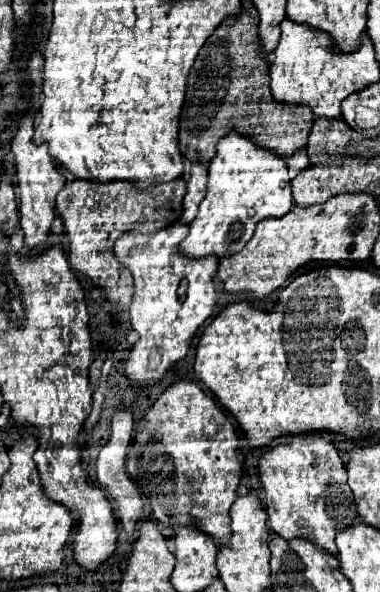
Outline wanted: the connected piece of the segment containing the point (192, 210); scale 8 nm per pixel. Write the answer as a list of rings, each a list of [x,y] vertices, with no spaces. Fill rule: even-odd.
[[[196,161],[190,167],[188,189],[186,189],[186,195],[184,195],[182,223],[190,223],[198,213],[198,205],[204,199],[204,191],[206,191],[206,169],[208,169],[208,165],[204,165],[202,161]]]

